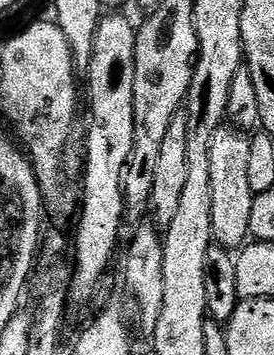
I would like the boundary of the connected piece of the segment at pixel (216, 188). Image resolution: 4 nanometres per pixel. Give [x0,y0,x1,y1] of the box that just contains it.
[211,126,255,250]

